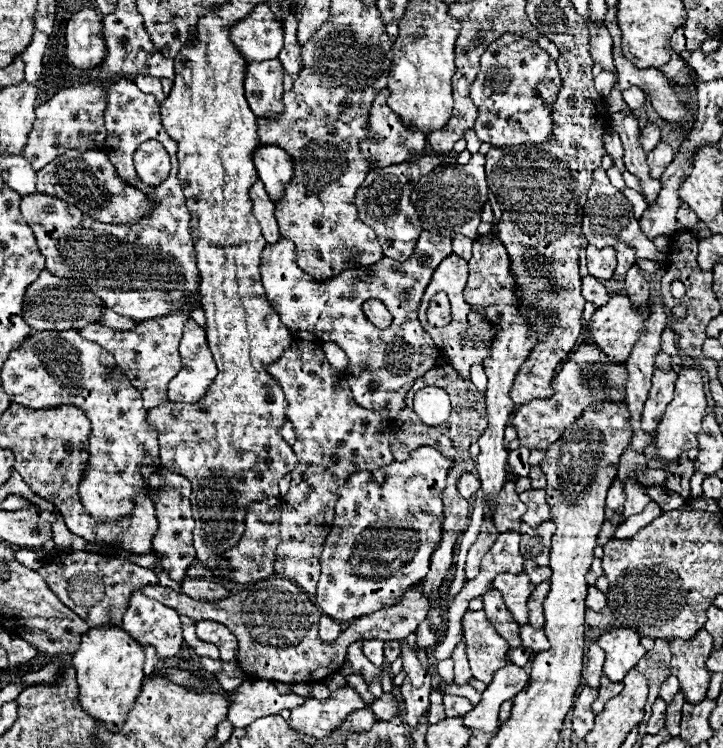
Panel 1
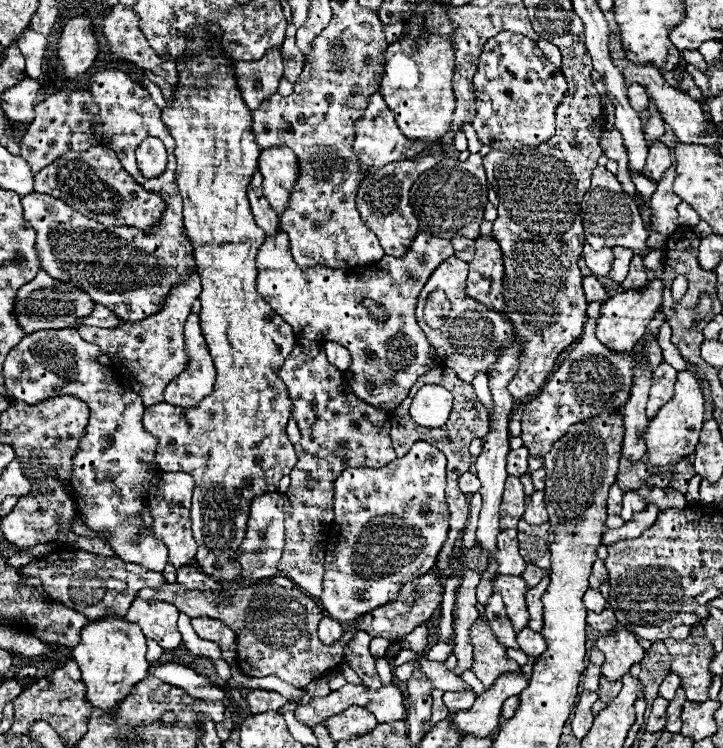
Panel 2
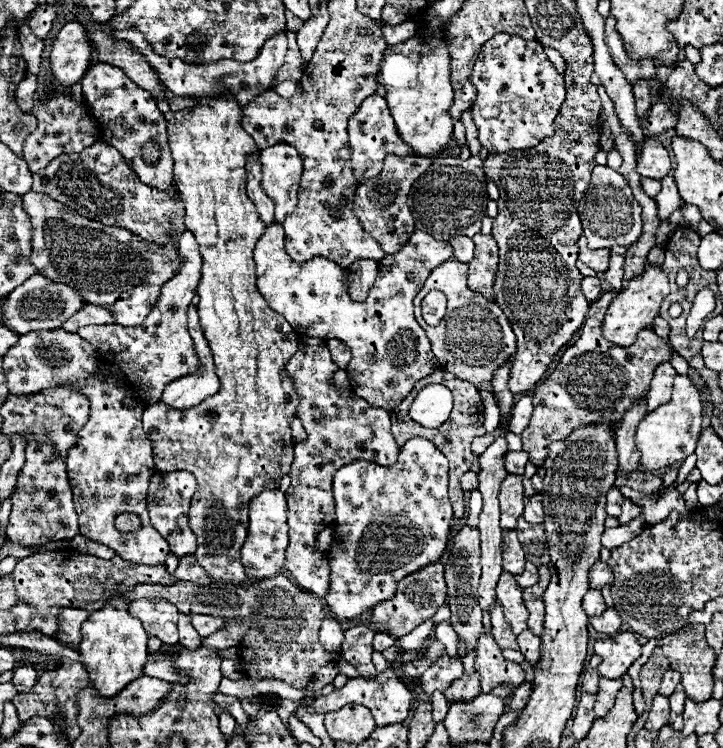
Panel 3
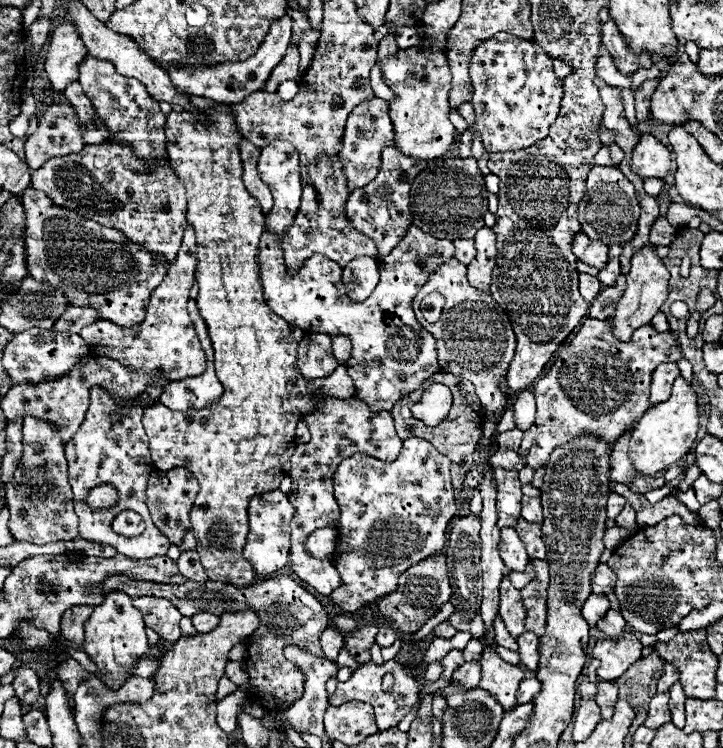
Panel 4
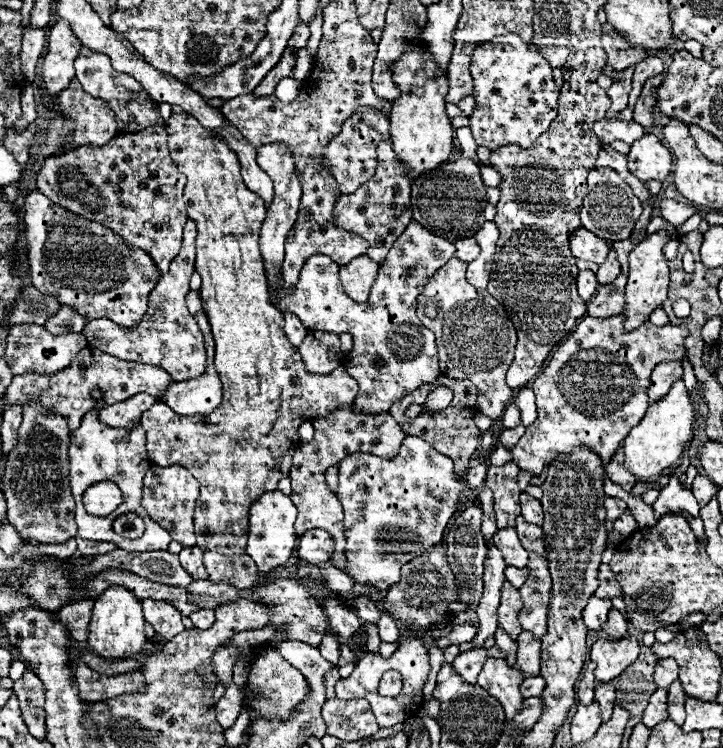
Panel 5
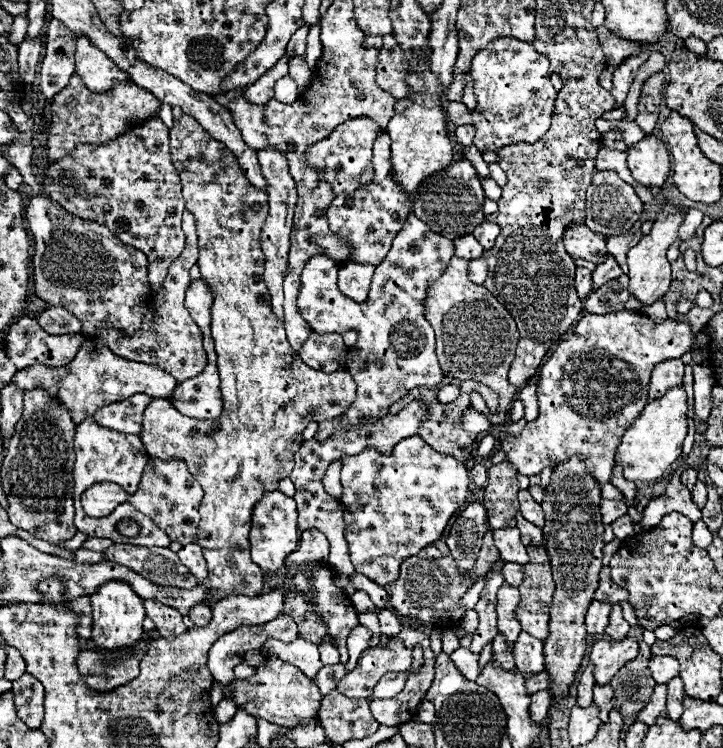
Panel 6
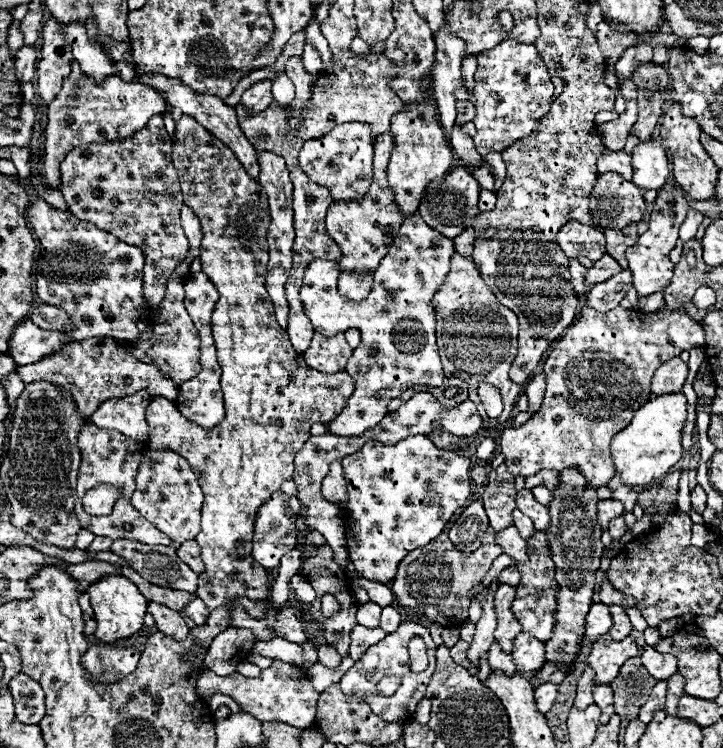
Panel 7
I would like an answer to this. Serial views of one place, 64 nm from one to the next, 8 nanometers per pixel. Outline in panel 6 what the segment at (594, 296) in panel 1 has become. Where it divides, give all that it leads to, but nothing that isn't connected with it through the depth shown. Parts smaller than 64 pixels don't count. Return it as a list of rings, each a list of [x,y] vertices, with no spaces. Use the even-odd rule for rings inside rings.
[[[576,268],[576,290],[580,300],[586,300],[588,294],[594,290],[592,286],[592,272],[588,268]]]

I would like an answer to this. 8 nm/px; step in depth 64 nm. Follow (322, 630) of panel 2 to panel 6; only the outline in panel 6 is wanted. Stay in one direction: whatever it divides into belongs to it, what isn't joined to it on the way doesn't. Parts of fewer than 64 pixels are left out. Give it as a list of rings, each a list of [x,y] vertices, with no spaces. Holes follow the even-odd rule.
[[[322,642],[320,644],[320,658],[326,666],[332,666],[336,662],[340,662],[340,654],[338,654],[338,648],[334,642]]]

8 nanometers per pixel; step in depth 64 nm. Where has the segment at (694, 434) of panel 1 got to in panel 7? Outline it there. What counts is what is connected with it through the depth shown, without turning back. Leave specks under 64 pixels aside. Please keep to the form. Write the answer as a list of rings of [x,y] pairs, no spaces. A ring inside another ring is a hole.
[[[682,392],[662,394],[648,400],[636,410],[632,422],[614,436],[612,460],[616,472],[630,486],[646,486],[652,480],[662,478],[682,456],[682,428],[686,424],[686,396]]]

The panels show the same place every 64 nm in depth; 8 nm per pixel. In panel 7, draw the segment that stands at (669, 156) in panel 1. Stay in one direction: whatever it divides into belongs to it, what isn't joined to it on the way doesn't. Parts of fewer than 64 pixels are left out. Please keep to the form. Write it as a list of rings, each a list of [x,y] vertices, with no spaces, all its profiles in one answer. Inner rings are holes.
[[[650,140],[632,150],[632,182],[642,190],[660,190],[668,180],[668,156],[660,142]]]

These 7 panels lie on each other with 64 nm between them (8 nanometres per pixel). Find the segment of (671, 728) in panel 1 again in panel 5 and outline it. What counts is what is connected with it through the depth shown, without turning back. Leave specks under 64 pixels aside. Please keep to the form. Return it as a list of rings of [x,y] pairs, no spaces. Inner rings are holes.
[[[676,680],[668,688],[668,712],[670,712],[670,720],[676,722],[678,726],[684,724],[684,700],[686,700],[686,694],[682,690],[680,680]]]

